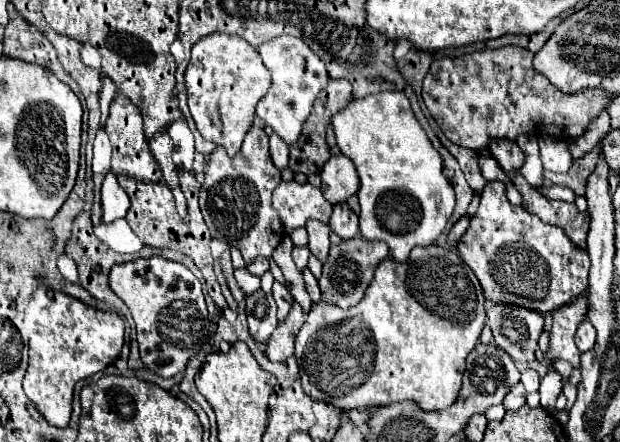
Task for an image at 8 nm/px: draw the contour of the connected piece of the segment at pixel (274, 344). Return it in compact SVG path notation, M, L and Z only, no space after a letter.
M294 301L290 315L276 327L274 335L270 337L270 343L266 345L266 355L270 361L284 363L288 357L294 355L294 337L298 335L302 323L304 323L304 311Z

